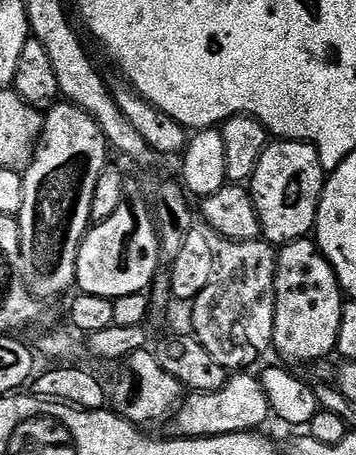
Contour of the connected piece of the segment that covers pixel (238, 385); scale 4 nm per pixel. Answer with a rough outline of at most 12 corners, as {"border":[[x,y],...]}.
{"border":[[252,373],[192,393],[176,418],[186,439],[256,431],[270,419]]}

